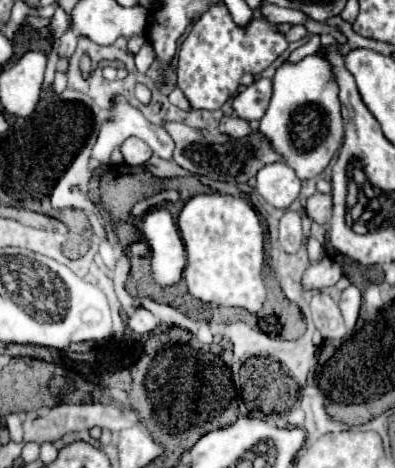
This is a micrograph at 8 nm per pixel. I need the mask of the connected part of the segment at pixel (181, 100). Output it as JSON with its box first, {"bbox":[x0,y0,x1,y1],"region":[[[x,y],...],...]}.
{"bbox":[168,90,192,112],"region":[[[172,90],[168,98],[170,98],[170,102],[172,102],[174,106],[178,106],[180,110],[184,110],[184,112],[190,112],[190,110],[192,110],[192,108],[190,108],[190,102],[186,100],[186,96],[184,96],[182,90]]]}

